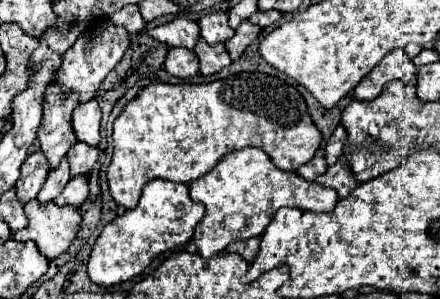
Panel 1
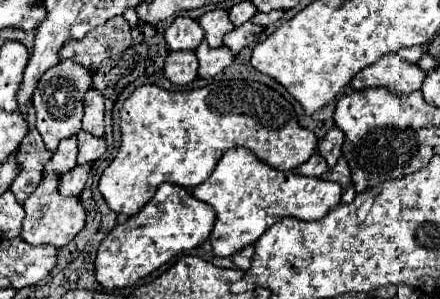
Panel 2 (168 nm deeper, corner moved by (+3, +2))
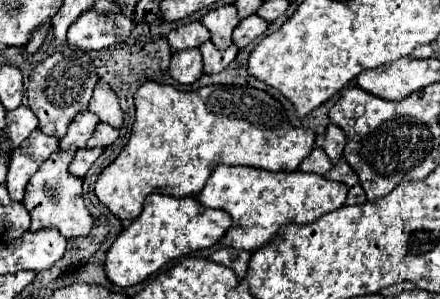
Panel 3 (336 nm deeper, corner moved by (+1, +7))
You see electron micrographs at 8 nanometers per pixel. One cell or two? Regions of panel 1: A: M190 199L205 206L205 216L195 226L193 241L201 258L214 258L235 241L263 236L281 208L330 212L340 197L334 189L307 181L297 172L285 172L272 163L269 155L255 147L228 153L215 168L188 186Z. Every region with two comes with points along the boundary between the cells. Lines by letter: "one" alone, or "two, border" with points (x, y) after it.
A: one

